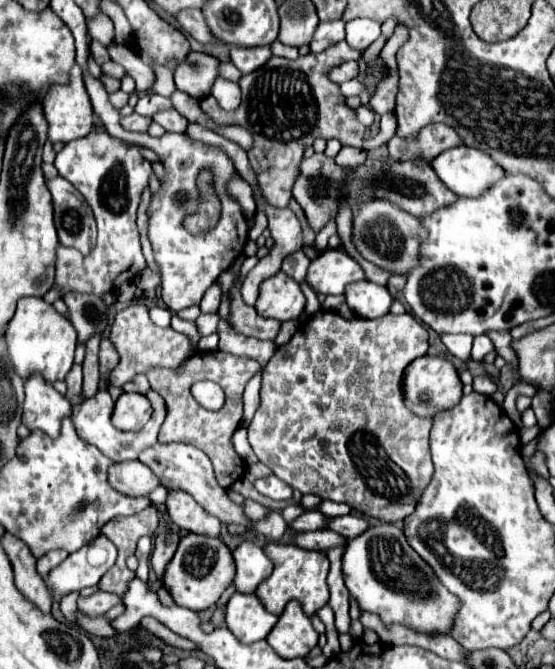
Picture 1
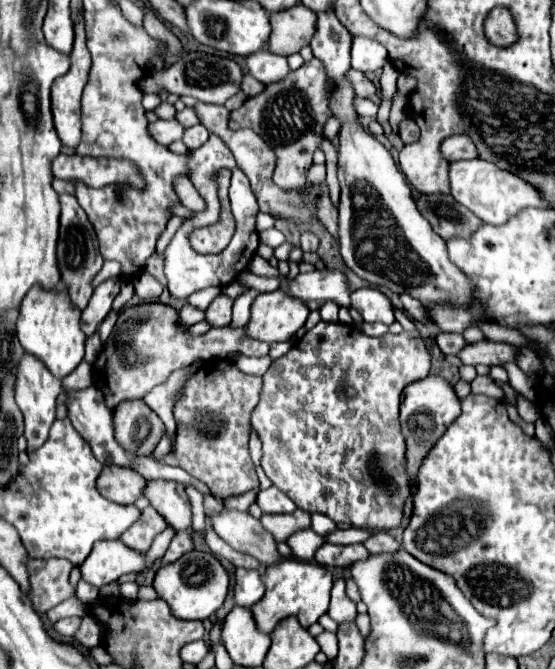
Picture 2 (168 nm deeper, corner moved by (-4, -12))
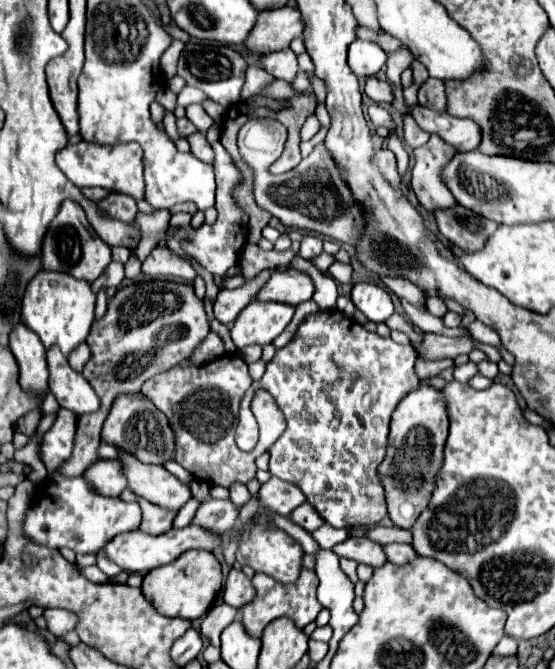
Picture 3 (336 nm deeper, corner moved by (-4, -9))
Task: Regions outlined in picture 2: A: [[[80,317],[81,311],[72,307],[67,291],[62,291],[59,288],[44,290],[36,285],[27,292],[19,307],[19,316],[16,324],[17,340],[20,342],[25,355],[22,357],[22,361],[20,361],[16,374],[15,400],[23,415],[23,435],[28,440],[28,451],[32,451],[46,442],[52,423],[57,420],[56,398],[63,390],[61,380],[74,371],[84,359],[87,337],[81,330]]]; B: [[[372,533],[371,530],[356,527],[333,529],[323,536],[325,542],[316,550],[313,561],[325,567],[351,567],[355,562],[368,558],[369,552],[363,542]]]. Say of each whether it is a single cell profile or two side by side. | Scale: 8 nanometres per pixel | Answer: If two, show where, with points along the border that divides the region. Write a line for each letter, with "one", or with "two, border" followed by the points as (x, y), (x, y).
A: two, border (25, 354), (36, 357), (60, 380)
B: two, border (325, 542), (337, 544), (362, 543)

